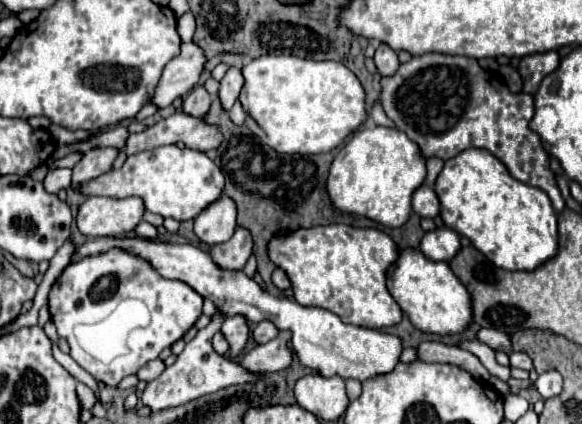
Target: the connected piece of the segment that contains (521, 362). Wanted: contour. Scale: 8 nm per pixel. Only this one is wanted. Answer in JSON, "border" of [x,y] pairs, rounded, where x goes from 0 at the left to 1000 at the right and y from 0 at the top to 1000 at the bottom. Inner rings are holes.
{"border":[[[880,833],[876,837],[876,866],[890,866],[890,870],[914,870],[914,847],[904,833]]]}

